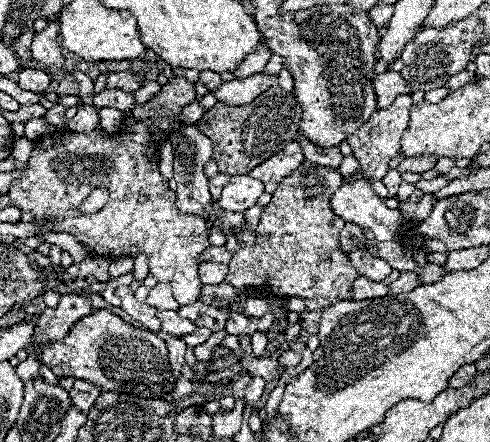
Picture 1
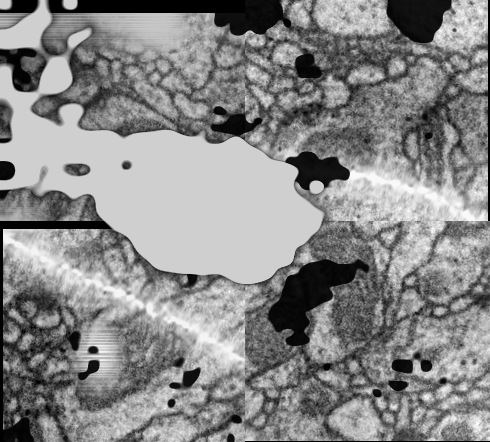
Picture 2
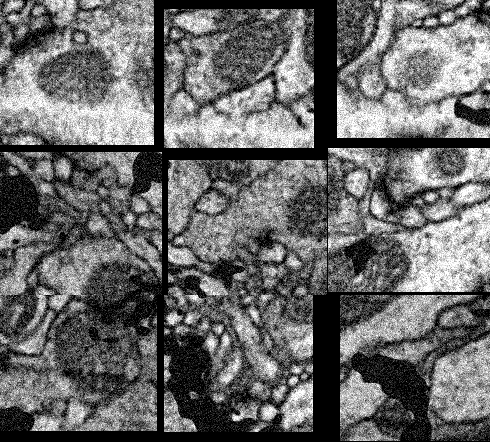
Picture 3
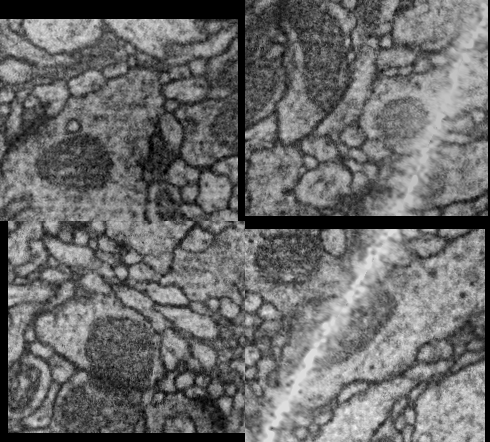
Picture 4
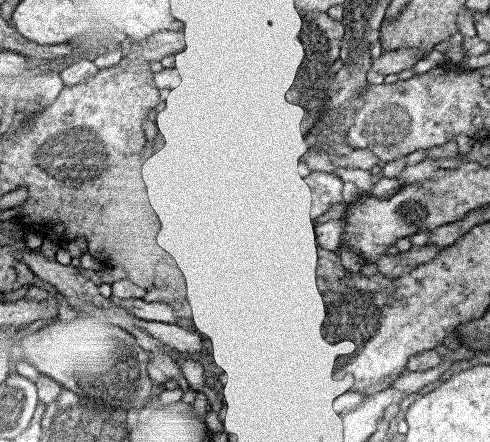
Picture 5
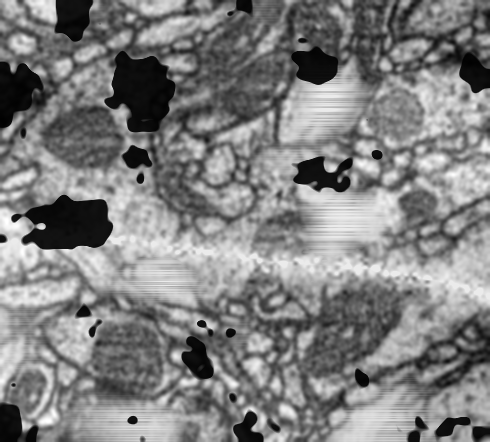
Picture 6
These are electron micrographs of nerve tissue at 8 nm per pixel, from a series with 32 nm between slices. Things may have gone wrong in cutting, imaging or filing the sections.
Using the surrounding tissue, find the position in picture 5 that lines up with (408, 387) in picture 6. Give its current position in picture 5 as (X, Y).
(389, 396)

